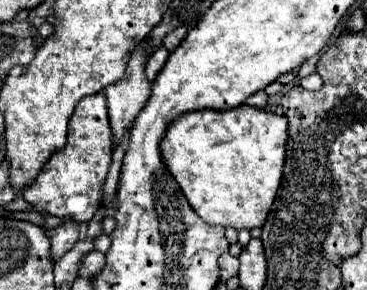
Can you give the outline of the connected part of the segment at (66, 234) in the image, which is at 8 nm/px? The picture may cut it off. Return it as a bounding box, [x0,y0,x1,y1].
[49,220,79,260]

